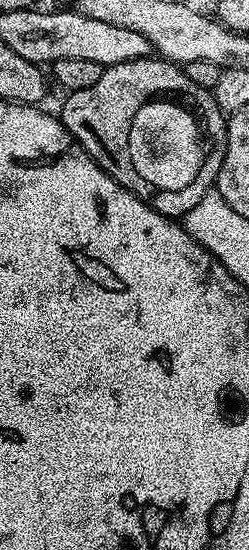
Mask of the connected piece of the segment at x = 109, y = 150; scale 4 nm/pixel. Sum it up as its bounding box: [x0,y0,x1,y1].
[59,58,227,218]

